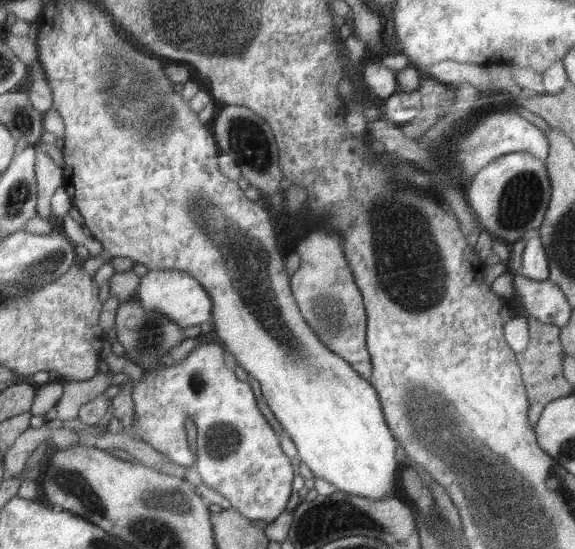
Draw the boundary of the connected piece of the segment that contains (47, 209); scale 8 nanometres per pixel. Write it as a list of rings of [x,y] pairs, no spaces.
[[[40,150],[37,170],[41,192],[38,211],[44,218],[52,218],[55,216],[53,199],[66,186],[66,168],[60,167],[46,151]]]

